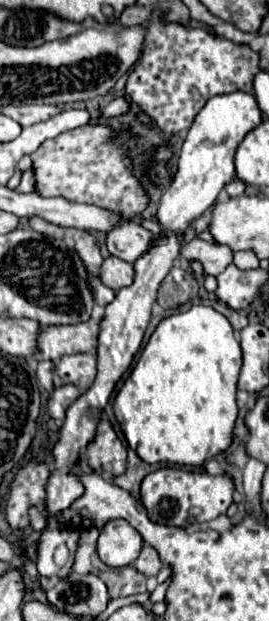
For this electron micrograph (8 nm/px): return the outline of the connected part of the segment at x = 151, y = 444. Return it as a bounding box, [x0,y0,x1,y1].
[114,304,240,466]

